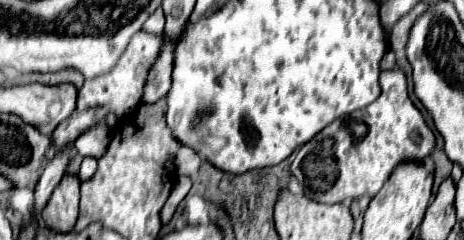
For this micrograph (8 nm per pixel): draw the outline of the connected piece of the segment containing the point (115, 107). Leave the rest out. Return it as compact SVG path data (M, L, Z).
M138 31L130 39L118 65L110 73L84 81L82 89L78 91L76 111L66 121L62 121L62 125L58 125L58 129L54 129L54 133L52 133L52 145L50 145L48 157L52 157L54 153L58 153L62 149L68 149L92 125L106 123L106 117L110 113L114 113L118 119L130 117L134 113L134 109L138 107L138 97L142 97L142 85L146 83L146 73L150 73L150 65L154 65L154 61L158 59L158 49L162 47L162 41L166 41L164 33L152 35L148 31Z

